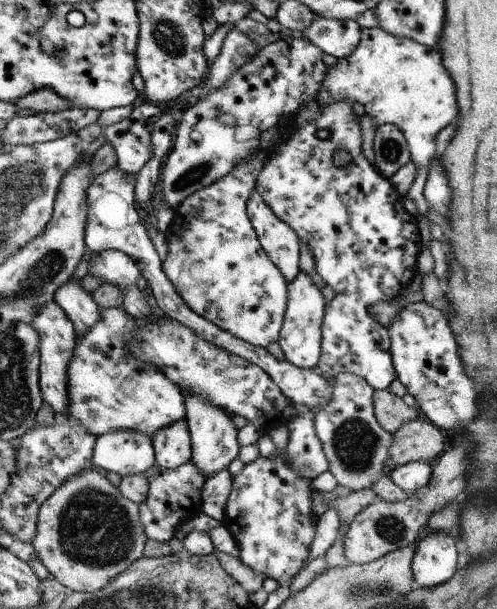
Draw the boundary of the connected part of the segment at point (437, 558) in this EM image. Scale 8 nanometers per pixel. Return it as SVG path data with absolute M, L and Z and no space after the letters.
M434 532L417 545L412 562L412 577L416 587L435 588L455 575L459 557L450 535Z

